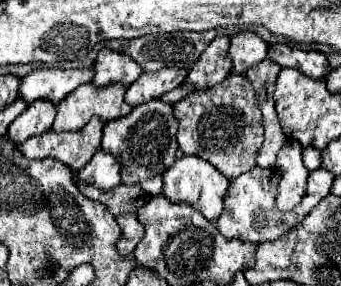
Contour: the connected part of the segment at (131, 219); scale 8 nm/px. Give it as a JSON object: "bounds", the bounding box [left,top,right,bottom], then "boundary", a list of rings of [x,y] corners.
{"bounds":[115,213,145,257],"boundary":[[[123,213],[123,215],[117,215],[115,219],[121,227],[121,239],[117,241],[117,251],[121,257],[129,257],[137,247],[137,243],[141,241],[141,237],[145,235],[145,229],[139,223],[137,213]]]}

